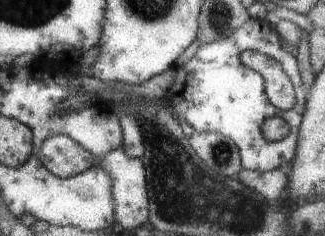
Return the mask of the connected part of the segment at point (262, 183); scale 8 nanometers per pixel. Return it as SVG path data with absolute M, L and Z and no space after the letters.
M283 168L271 170L270 172L256 172L244 169L237 178L251 190L265 196L267 202L273 203L283 196L287 182L289 182L287 169L283 172Z

